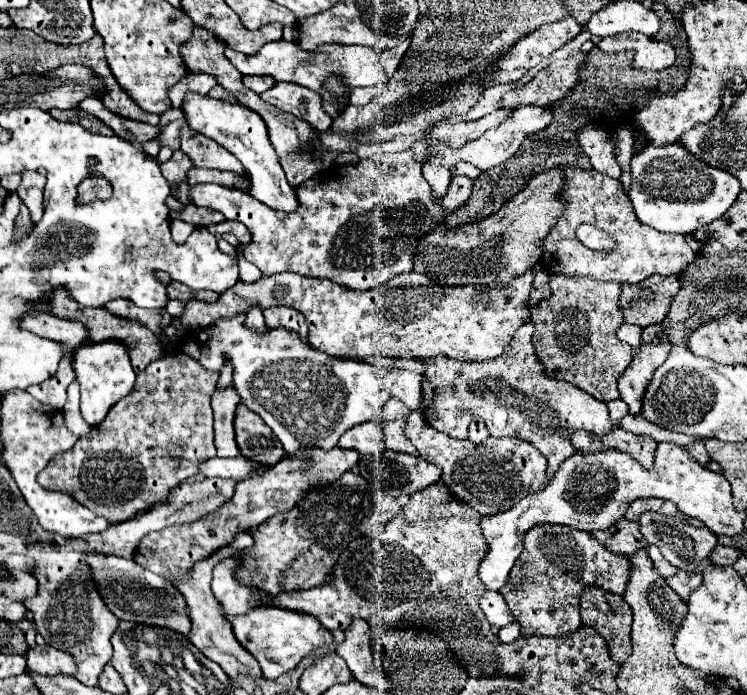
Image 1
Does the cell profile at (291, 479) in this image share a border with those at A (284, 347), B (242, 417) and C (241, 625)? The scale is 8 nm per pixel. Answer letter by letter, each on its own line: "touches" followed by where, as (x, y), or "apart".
A: touches (311, 447)
B: touches (278, 462)
C: apart

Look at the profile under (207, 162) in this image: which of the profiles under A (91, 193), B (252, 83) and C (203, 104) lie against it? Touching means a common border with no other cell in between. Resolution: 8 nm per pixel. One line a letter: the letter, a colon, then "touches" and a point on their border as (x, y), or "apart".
A: apart
B: apart
C: touches (221, 146)

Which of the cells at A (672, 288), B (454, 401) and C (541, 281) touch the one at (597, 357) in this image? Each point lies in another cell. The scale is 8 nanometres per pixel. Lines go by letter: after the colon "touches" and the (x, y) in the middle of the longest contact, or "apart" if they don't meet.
A: touches (619, 303)
B: touches (552, 376)
C: touches (549, 293)

